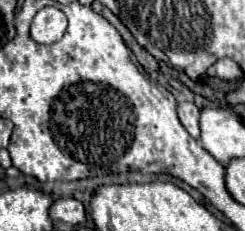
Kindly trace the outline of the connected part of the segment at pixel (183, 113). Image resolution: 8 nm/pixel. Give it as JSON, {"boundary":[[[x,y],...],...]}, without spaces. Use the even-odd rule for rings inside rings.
{"boundary":[[[182,102],[182,104],[178,104],[178,118],[180,118],[182,126],[188,130],[188,134],[198,140],[198,136],[200,136],[200,128],[198,128],[200,110],[192,102]]]}

